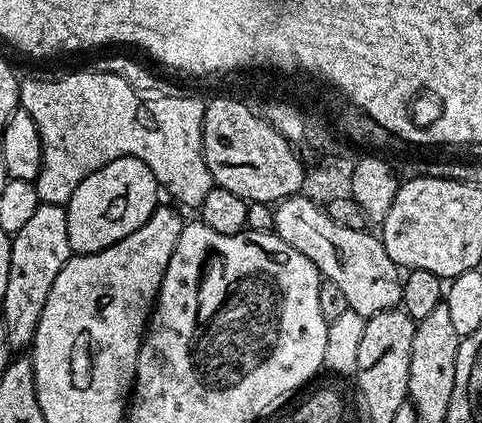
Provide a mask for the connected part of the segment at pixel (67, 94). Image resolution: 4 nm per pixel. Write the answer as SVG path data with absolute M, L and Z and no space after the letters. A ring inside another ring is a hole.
M80 71L68 73L57 81L20 81L19 108L24 109L34 119L42 143L42 163L35 179L38 199L45 205L67 206L74 195L78 183L94 171L106 167L119 157L137 157L154 171L157 186L173 197L173 202L199 207L206 195L214 188L210 171L204 162L202 127L204 126L205 102L196 97L179 95L176 98L150 101L148 111L138 113L136 98L127 85L114 77L85 76Z

